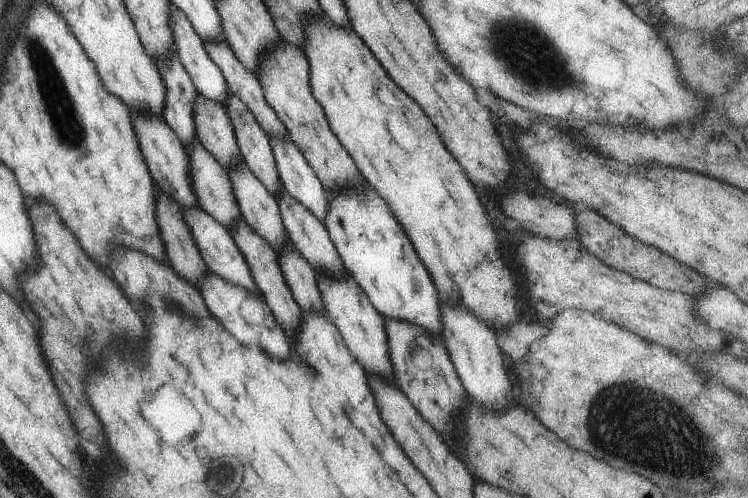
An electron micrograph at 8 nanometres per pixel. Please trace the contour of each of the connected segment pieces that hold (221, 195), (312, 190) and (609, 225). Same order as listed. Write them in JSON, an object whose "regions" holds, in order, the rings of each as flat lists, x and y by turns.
{"regions":[[[198,138,193,139,185,150,188,158,188,178,195,195,196,204,207,214,210,214,218,223,229,230,230,226,241,219,235,197,232,193,229,177,226,170,200,145]],[[268,136,268,141,272,148,282,188,322,223,327,196,313,169,289,138,274,139]],[[581,210,578,214,574,214,574,223,574,239,578,240,589,253,618,271,646,281,656,288,677,290,689,296,695,296,695,292,701,292,705,288,705,278,699,276,695,270,691,272,691,268,679,264,671,256,653,248,651,244,641,244,639,240,625,234,621,228,593,210]]]}

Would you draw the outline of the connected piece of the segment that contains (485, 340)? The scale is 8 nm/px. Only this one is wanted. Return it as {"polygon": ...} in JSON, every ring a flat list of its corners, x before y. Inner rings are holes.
{"polygon":[[445,302,439,306,441,312,441,336,443,344,449,352,451,364,455,366,455,372,465,388,465,392,481,402,485,408,505,408,507,406,507,392,509,392,509,378,503,368,501,352,495,344,495,336,491,328,487,328,479,318,469,314,465,308]]}

